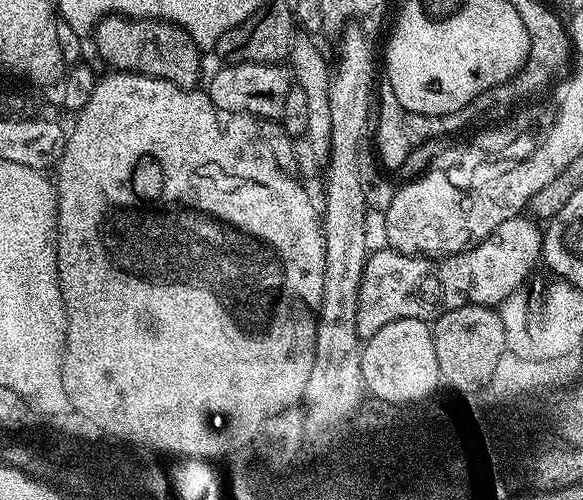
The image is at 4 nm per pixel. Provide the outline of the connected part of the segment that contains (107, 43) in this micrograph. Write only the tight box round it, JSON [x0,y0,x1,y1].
[91,16,202,89]

